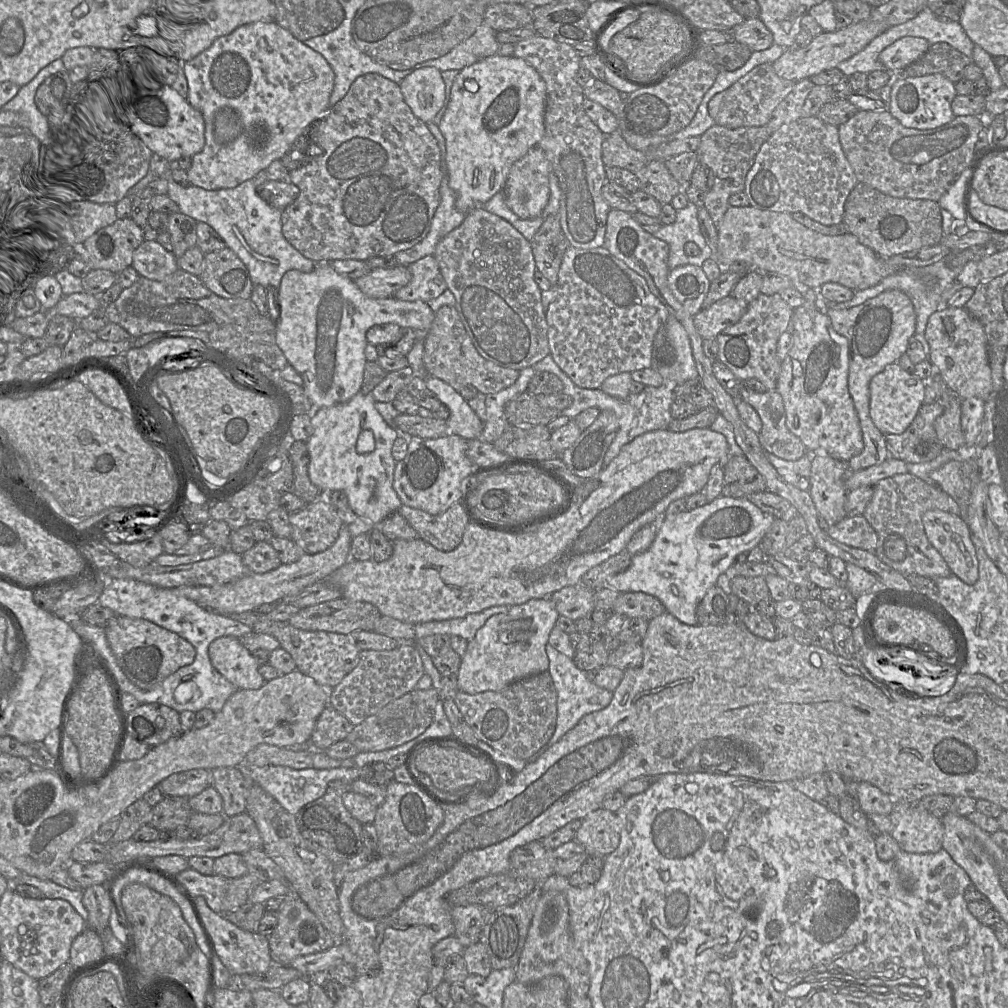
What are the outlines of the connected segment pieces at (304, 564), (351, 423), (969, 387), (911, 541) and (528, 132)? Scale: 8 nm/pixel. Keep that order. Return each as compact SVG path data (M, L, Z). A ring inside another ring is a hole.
M344 525L341 530L340 533L338 535L338 538L336 539L336 541L333 543L332 546L330 546L328 549L316 553L316 554L303 554L297 561L293 562L293 563L289 563L289 564L281 564L279 567L277 567L274 570L271 570L269 572L266 573L246 573L244 576L242 576L241 578L235 579L229 583L226 584L222 584L222 585L215 585L215 586L179 586L177 588L170 588L170 589L175 589L176 594L181 595L187 599L190 599L192 601L194 601L195 603L197 603L199 606L207 609L207 610L211 610L212 612L217 612L219 614L222 615L232 615L232 614L236 614L236 613L242 613L242 612L246 612L246 611L252 611L255 608L257 608L258 606L260 606L261 604L266 604L266 603L278 603L281 599L287 597L287 596L292 596L295 595L296 593L302 591L304 588L313 585L314 583L317 583L319 581L325 581L325 579L332 573L334 572L336 569L338 569L339 567L341 567L343 564L345 564L347 561L350 560L350 549L351 549L351 542L352 542L352 537L351 534L348 530L347 525Z
M357 393L349 401L331 407L315 409L311 414L313 433L307 441L309 453L308 474L311 482L324 494L344 491L348 497L351 517L370 520L375 526L392 513L399 511L402 502L393 488L396 461L392 456L393 444L399 435L389 426L378 410L371 393Z
M940 307L928 319L925 338L930 348L928 359L952 393L962 400L977 397L986 401L995 396L984 327L965 307Z
M910 473L897 474L874 485L873 496L863 516L878 535L875 555L879 560L904 576L949 576L952 573L949 566L931 545L924 530L922 517L925 512L934 509L961 515L961 506L954 498L934 483L927 483Z
M499 54L484 58L459 71L452 84L448 108L439 124L445 140L448 185L456 196L455 206L468 213L503 190L512 165L544 135L546 85L539 73L525 60Z

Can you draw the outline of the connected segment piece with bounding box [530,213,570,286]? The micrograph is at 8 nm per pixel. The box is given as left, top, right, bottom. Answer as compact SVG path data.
M558 213L544 219L530 244L536 269L549 280L552 286L557 285L563 255L570 247L558 220Z

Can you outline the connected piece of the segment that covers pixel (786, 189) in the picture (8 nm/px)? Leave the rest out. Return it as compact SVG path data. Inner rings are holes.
M816 115L782 125L769 136L746 176L744 193L749 200L748 206L774 212L801 212L821 224L834 225L843 221L845 202L857 183L840 143L839 127L822 121Z

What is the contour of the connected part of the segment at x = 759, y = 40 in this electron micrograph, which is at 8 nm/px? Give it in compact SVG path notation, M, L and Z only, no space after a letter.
M759 17L747 18L747 19L743 20L743 22L741 22L740 24L734 26L730 31L725 31L725 32L730 33L730 38L732 40L735 40L737 42L740 42L740 43L748 46L753 52L765 50L765 49L769 48L774 43L772 33L765 26L765 24L761 21L761 19Z

